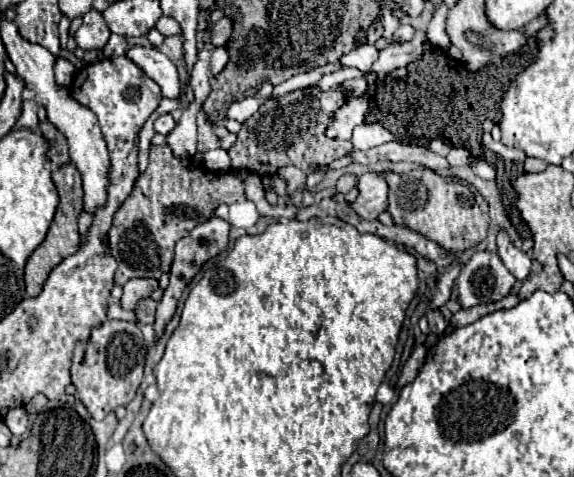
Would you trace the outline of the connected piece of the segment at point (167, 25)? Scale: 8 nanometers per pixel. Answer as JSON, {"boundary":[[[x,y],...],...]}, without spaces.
{"boundary":[[[162,16],[158,22],[156,22],[156,28],[164,34],[164,36],[172,36],[172,34],[178,34],[180,32],[180,26],[174,18],[168,18],[168,16]]]}

